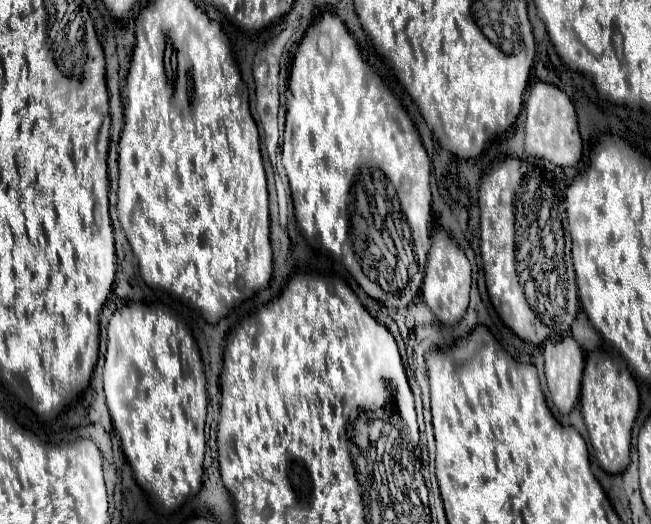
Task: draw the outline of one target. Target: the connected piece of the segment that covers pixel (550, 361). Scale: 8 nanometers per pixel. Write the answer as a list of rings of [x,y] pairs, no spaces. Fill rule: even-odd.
[[[567,336],[561,340],[547,340],[545,344],[545,378],[549,388],[549,398],[559,414],[569,414],[579,400],[581,372],[583,372],[583,352],[579,344]]]

